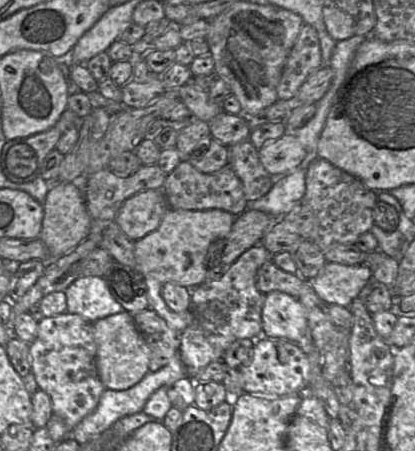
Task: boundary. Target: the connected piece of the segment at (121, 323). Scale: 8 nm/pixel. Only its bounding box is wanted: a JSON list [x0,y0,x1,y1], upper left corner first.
[93,311,150,391]

